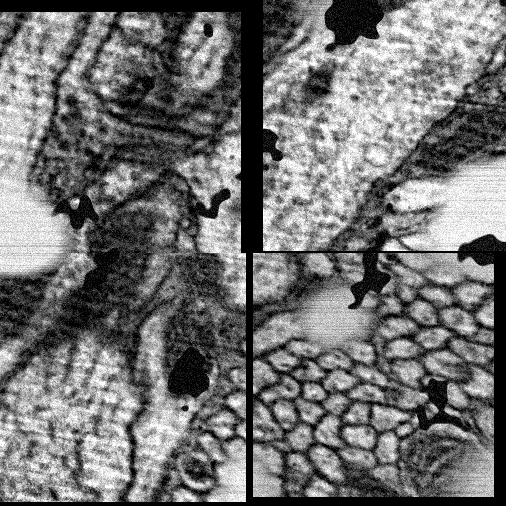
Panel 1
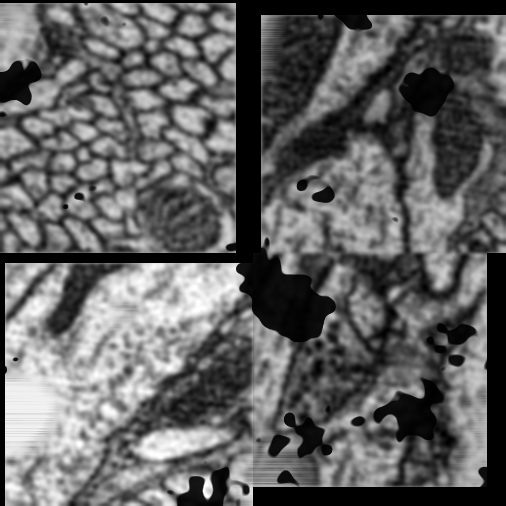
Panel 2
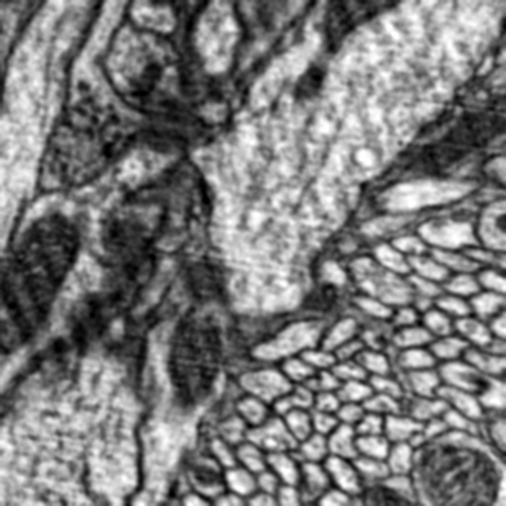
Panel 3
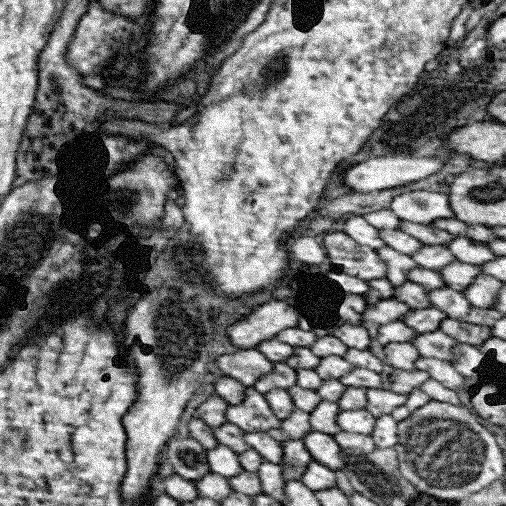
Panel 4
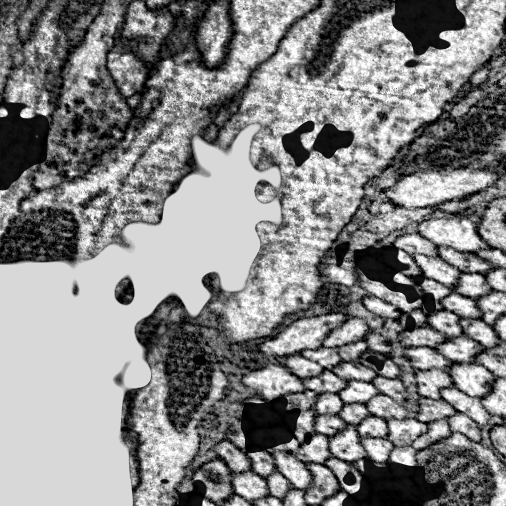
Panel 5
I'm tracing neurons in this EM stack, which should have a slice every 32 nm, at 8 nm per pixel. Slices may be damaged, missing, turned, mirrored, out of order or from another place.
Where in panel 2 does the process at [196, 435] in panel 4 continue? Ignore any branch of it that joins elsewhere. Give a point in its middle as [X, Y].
[498, 227]

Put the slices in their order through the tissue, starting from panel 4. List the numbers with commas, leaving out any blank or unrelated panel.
4, 1, 3, 2, 5

